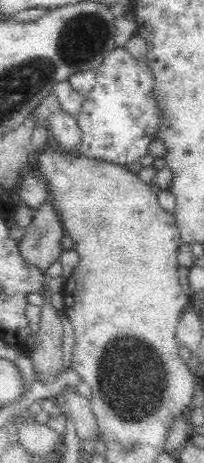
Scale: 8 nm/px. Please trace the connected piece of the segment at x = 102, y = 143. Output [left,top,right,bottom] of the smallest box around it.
[76,48,157,166]

